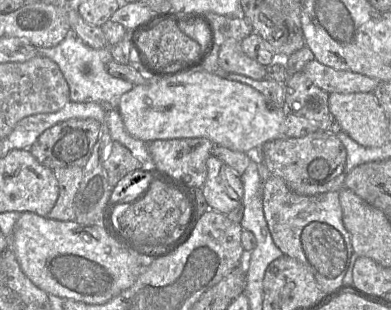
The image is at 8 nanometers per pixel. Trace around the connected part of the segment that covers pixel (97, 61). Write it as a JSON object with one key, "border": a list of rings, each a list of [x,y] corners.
{"border":[[[68,33],[66,37],[56,46],[38,48],[38,55],[45,56],[54,61],[62,72],[68,86],[70,100],[78,103],[106,101],[113,107],[118,107],[121,95],[133,88],[133,84],[119,78],[111,76],[106,65],[113,60],[110,46],[94,49],[86,45],[73,33]]]}

